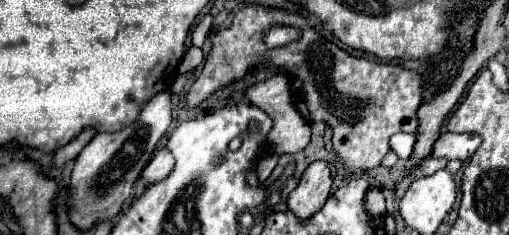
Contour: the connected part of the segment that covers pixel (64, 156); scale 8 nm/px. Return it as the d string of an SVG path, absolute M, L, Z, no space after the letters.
M84 130L80 136L76 136L72 142L68 142L66 146L60 146L56 152L54 152L54 158L52 158L52 164L54 166L64 166L66 162L74 160L82 150L84 146L92 140L94 136L94 130Z

